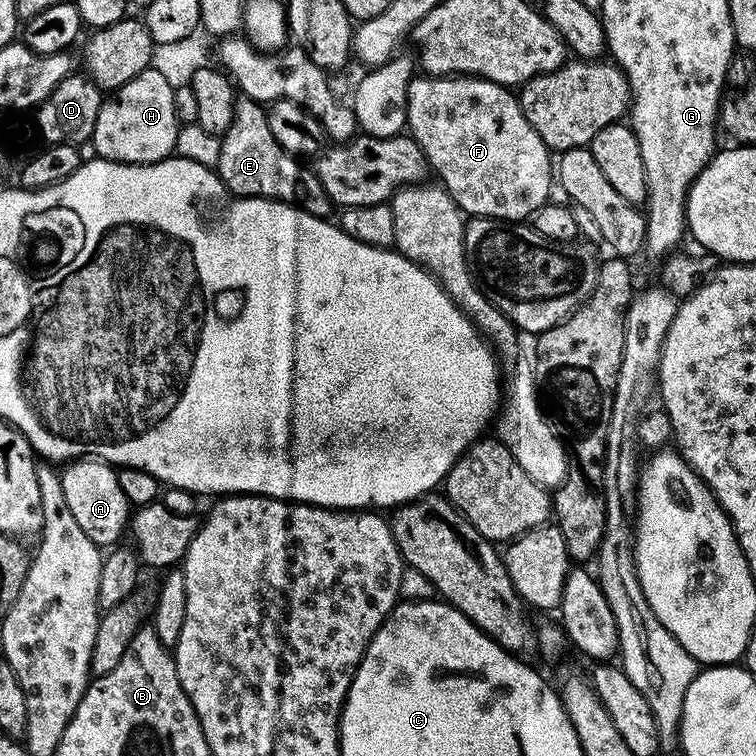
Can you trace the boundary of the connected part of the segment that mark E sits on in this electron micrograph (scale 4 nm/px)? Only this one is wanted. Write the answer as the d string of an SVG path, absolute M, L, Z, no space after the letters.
M241 95L234 106L234 122L230 122L230 130L226 130L220 137L220 154L214 169L229 192L234 196L263 196L266 200L278 200L281 204L295 204L303 212L315 216L331 217L331 212L334 211L332 199L326 194L322 182L318 182L315 171L304 164L307 163L301 162L297 157L291 156L285 148L278 146L278 138L274 138L270 130L265 105Z

